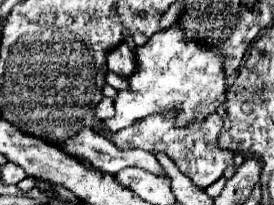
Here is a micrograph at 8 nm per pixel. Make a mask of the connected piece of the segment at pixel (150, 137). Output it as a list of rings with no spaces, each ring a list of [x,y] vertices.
[[[154,114],[154,116],[148,116],[146,120],[142,120],[140,124],[122,128],[116,134],[102,132],[102,136],[112,140],[122,150],[124,148],[142,148],[142,150],[152,152],[152,154],[164,152],[168,158],[172,158],[176,162],[176,166],[180,168],[182,174],[188,176],[199,188],[206,189],[212,182],[222,178],[222,172],[228,166],[234,164],[232,162],[234,154],[230,150],[218,148],[220,128],[222,128],[222,120],[220,120],[218,114],[208,116],[204,122],[192,122],[186,128],[176,128],[172,114],[164,114],[164,116]]]

